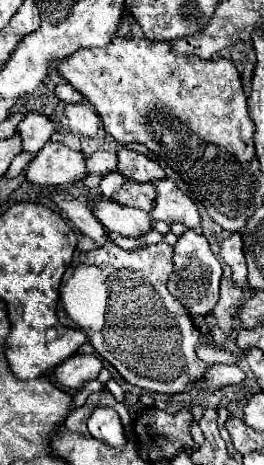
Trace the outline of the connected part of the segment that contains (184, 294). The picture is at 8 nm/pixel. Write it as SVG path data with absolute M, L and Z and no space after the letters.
M186 230L178 238L178 244L174 246L174 272L168 280L168 290L172 292L172 296L176 296L192 316L196 314L208 316L212 314L212 308L218 302L220 278L222 278L222 266L212 254L206 236L194 230Z

